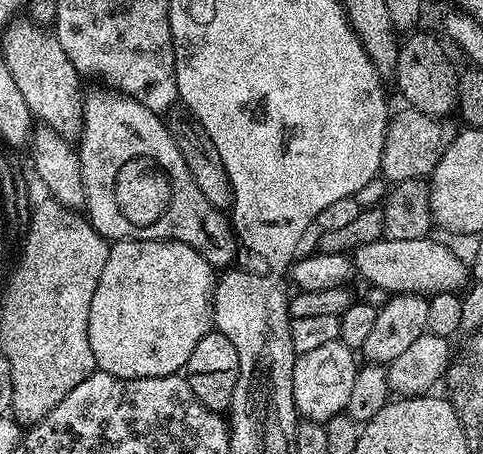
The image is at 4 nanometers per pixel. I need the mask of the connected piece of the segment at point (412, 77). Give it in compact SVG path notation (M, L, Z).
M412 33L401 42L400 56L396 66L394 83L400 86L404 99L413 111L421 111L427 115L448 117L458 107L458 67L448 60L444 47L432 35Z

